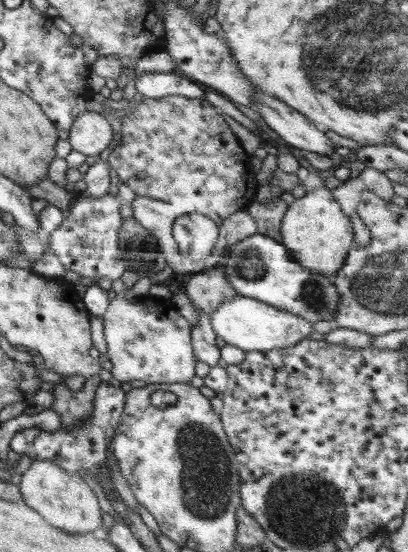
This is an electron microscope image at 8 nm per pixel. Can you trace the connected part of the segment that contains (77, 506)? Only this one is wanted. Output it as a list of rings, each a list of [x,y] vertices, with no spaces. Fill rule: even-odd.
[[[36,459],[22,474],[18,487],[22,494],[22,503],[34,508],[50,524],[70,534],[94,533],[102,525],[102,511],[94,491],[78,477],[68,472],[56,460]]]

